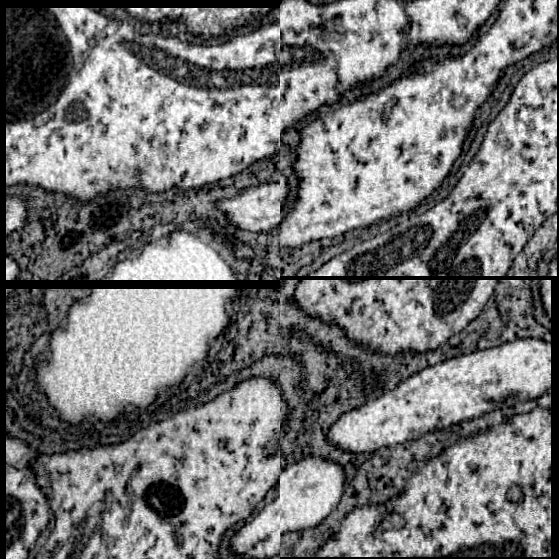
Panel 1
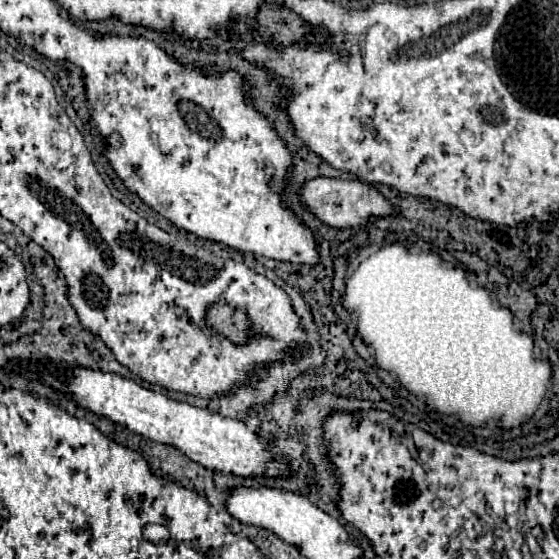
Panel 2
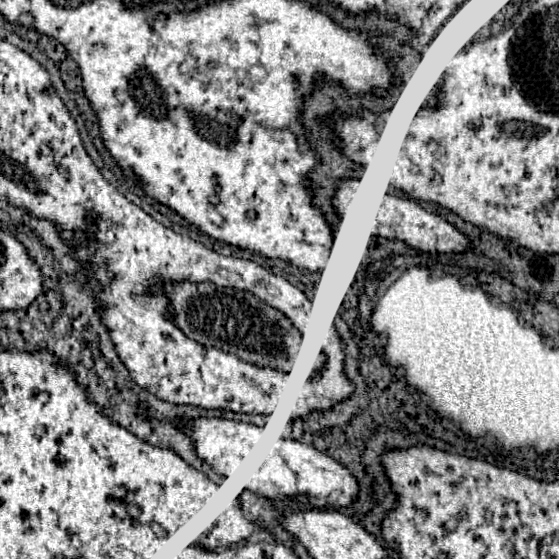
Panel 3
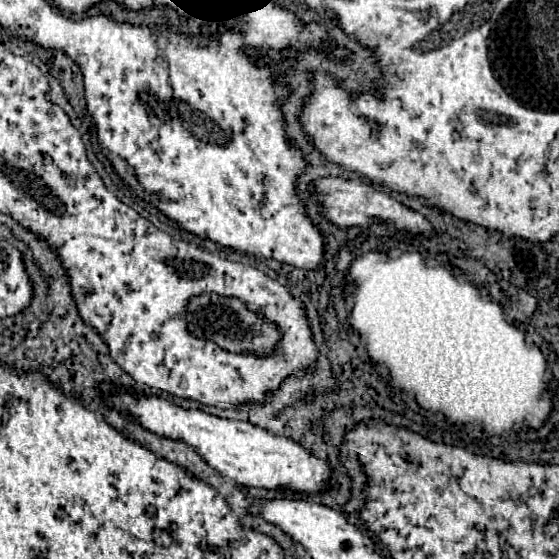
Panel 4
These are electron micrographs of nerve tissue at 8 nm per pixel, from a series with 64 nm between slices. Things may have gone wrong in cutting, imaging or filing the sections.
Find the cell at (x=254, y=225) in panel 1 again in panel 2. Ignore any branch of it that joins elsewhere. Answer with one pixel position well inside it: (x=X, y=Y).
(x=339, y=204)

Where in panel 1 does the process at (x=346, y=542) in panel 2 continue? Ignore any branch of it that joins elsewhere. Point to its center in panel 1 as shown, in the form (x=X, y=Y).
(x=305, y=492)

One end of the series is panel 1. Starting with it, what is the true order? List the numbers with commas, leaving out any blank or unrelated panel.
1, 2, 4, 3

